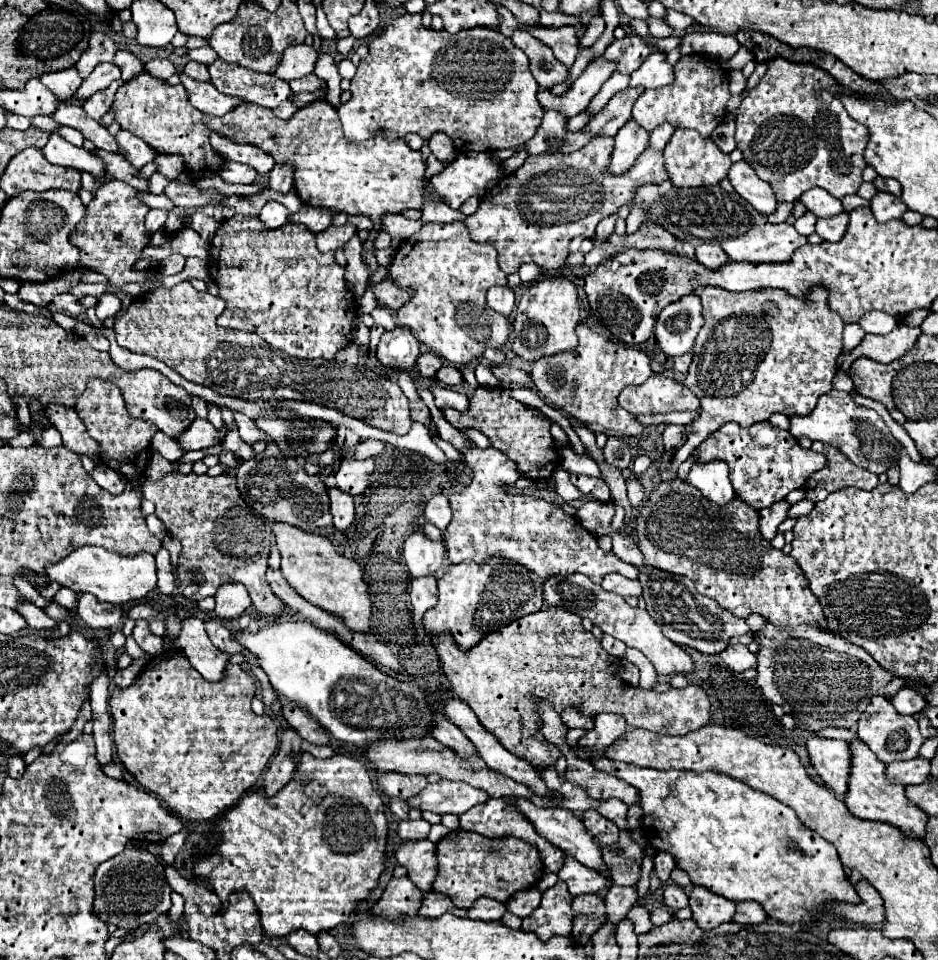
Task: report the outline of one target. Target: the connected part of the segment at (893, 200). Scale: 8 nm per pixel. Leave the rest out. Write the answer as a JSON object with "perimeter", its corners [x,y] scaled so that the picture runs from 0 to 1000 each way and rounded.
{"perimeter":[[[935,200],[929,206],[929,221],[935,231],[948,231],[952,227],[961,227],[967,215],[961,210],[961,206],[948,202],[948,200]]]}

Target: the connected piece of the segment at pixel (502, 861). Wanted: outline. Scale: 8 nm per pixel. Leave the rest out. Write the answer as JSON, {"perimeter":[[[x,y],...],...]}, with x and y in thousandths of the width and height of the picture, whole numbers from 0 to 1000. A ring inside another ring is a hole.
{"perimeter":[[[485,867],[466,879],[464,929],[477,931],[487,946],[500,948],[513,933],[541,940],[551,927],[570,923],[579,913],[579,900],[570,881],[553,873],[517,873],[506,867]]]}

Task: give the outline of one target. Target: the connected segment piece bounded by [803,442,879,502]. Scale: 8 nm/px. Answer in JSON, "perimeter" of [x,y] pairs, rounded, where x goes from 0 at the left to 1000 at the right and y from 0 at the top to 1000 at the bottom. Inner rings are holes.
{"perimeter":[[[867,460],[865,469],[875,471],[882,475],[882,483],[877,490],[873,490],[871,494],[867,494],[856,510],[858,510],[858,519],[865,523],[873,523],[880,521],[886,513],[901,508],[901,506],[912,506],[918,510],[931,510],[937,500],[933,494],[912,485],[909,481],[905,481],[892,467],[888,467],[886,463],[877,463],[877,460]]]}

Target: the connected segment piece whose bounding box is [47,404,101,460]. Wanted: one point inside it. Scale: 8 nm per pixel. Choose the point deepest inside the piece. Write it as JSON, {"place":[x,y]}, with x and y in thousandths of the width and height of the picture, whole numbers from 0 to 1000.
{"place":[70,438]}

